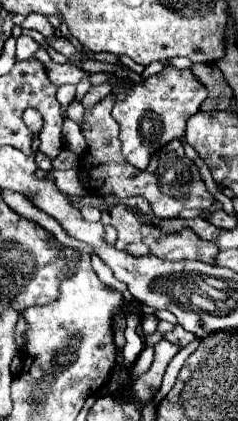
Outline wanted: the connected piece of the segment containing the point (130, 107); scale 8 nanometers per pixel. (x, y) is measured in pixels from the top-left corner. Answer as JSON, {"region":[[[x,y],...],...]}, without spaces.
{"region":[[[165,67],[165,71],[147,77],[143,83],[135,83],[131,89],[121,89],[115,83],[113,91],[117,93],[113,119],[121,127],[119,139],[123,143],[123,155],[139,169],[147,167],[147,159],[153,151],[183,135],[187,119],[199,111],[199,105],[207,97],[207,89],[193,77],[191,69],[179,71],[175,67]]]}

